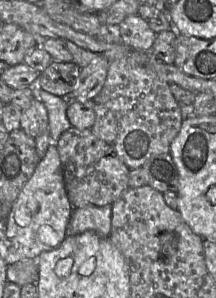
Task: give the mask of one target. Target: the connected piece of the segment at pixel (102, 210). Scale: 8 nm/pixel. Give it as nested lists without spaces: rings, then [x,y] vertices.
[[[112,205],[75,208],[67,227],[67,235],[94,231],[101,237],[109,237],[112,223]]]

